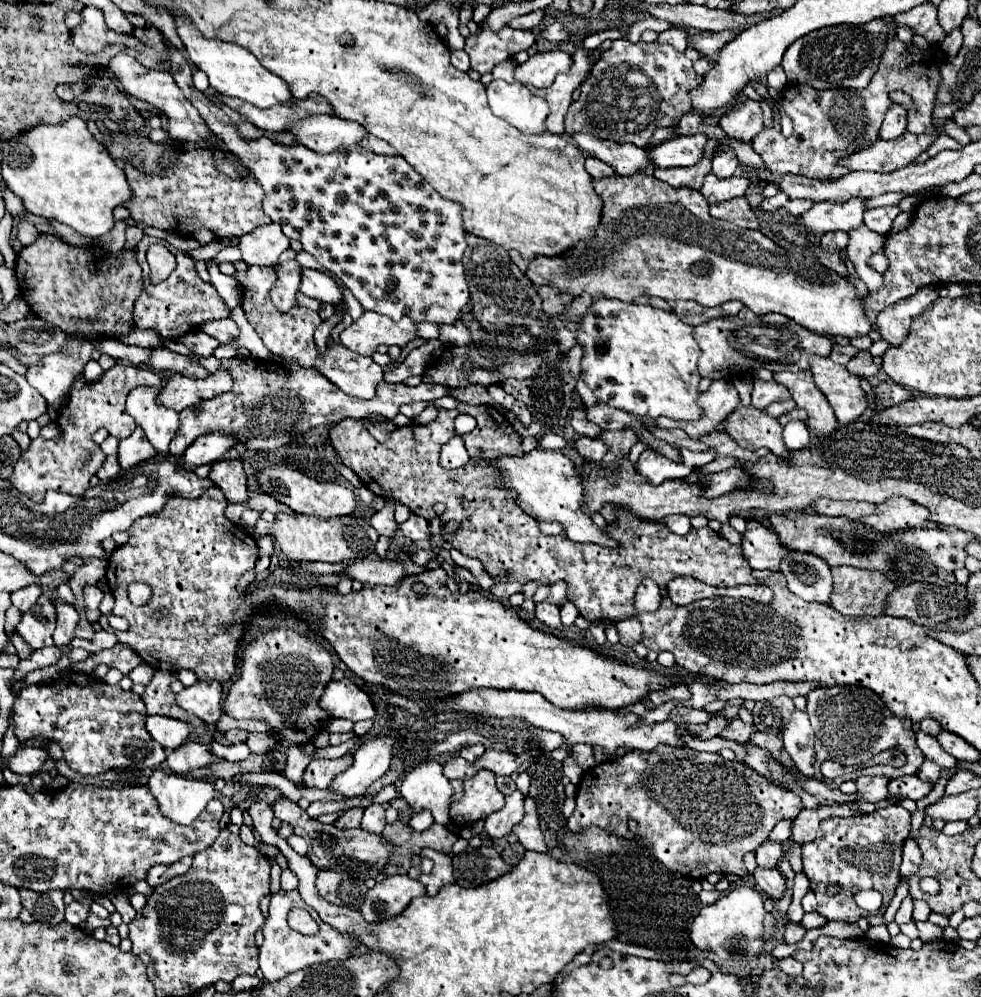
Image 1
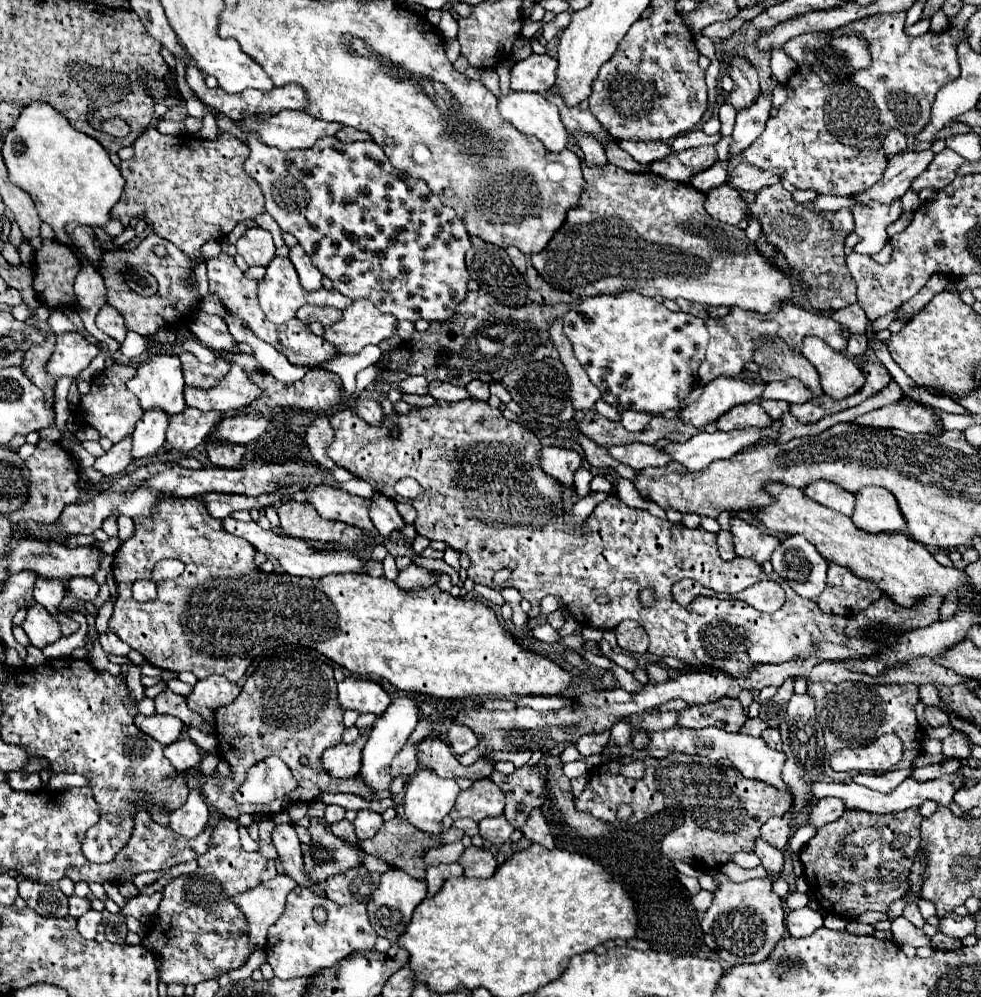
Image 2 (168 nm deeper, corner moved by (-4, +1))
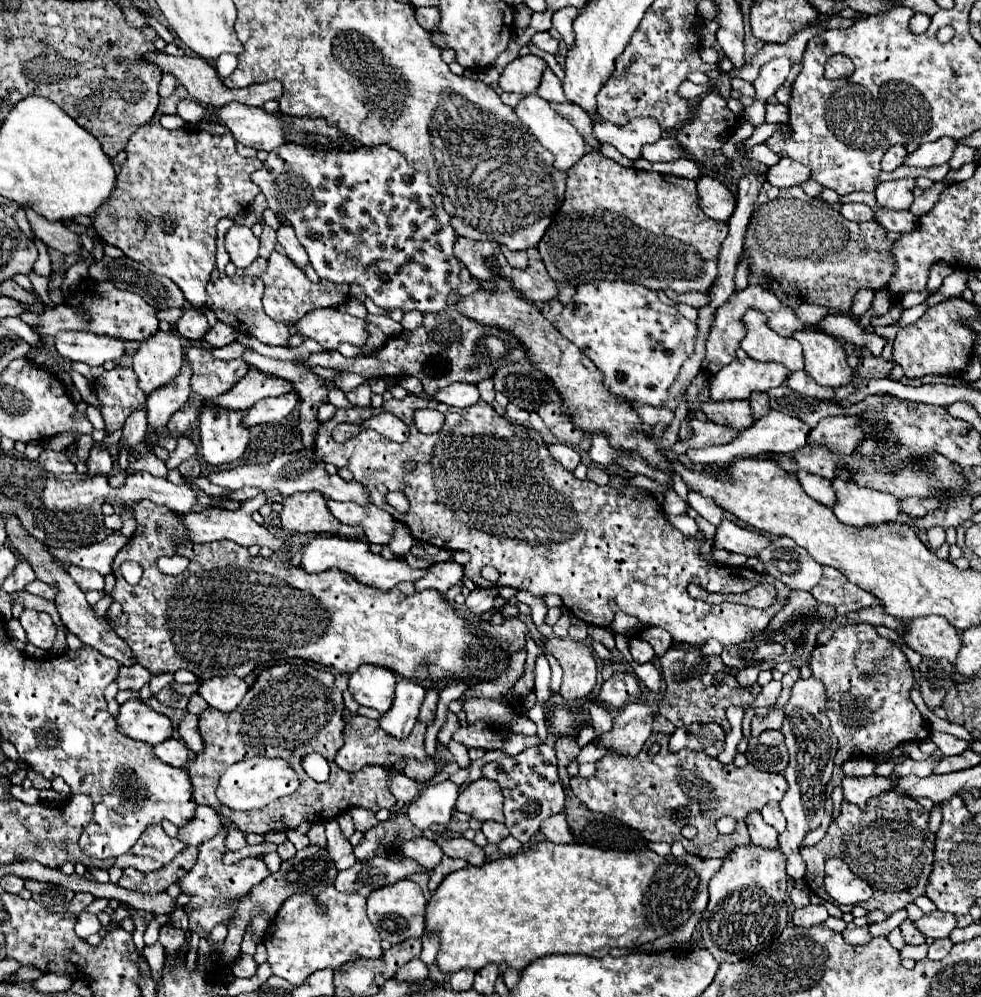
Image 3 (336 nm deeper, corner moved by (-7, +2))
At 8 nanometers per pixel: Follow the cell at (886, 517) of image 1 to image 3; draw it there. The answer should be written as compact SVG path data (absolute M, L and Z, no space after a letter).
M839 466L831 482L837 498L833 504L833 512L843 524L871 526L881 522L893 522L899 518L901 512L895 496L873 488L863 488L853 480L847 480L851 476L851 470Z

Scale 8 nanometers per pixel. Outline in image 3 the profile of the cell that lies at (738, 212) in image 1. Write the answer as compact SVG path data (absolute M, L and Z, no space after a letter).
M707 174L699 176L695 180L697 184L697 196L699 196L699 208L713 220L727 222L735 210L735 196L731 190L717 178L711 178Z

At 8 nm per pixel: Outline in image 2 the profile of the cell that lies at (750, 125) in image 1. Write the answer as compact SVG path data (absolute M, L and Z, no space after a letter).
M740 57L732 59L730 77L734 79L736 89L732 91L732 95L728 95L726 103L730 103L736 111L746 109L746 105L752 105L752 101L756 101L756 97L760 97L758 73L746 59L740 59Z

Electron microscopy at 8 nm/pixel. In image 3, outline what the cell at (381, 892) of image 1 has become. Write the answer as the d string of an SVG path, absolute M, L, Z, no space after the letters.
M399 880L395 884L383 886L369 894L367 914L371 924L377 928L379 936L389 944L399 944L407 938L421 938L425 932L425 896L421 888L411 880Z

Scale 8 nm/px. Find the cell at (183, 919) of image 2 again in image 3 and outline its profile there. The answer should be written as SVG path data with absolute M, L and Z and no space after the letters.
M223 826L223 830L219 834L211 840L207 840L205 844L201 844L197 864L193 866L193 870L187 876L183 876L179 880L181 892L191 896L191 902L187 904L189 926L193 932L199 932L201 936L207 936L211 932L211 928L219 922L229 924L231 914L233 914L231 902L243 898L251 888L257 886L269 874L269 870L261 858L245 858L231 866L223 864L221 856L225 852L225 839L228 832L228 827Z

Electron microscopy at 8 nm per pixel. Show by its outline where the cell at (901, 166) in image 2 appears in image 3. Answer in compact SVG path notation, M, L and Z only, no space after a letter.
M943 136L943 138L935 140L935 142L919 146L913 154L909 154L905 158L905 164L907 166L919 166L919 168L929 168L929 166L945 164L945 162L951 160L955 146L957 146L955 138Z

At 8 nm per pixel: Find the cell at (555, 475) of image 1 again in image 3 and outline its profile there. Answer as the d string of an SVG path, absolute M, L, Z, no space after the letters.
M551 444L549 446L549 452L551 456L565 468L565 470L575 470L575 466L579 464L579 454L571 448L571 446L565 446L565 444Z

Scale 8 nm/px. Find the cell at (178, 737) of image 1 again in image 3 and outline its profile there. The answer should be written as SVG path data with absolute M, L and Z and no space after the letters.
M127 700L119 706L117 728L121 734L147 744L159 744L173 734L171 720L141 700Z

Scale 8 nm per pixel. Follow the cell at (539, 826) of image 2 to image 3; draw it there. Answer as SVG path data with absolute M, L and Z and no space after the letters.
M559 812L559 814L555 814L555 816L547 818L547 820L543 820L541 832L545 834L547 840L551 840L555 844L569 844L569 842L575 840L563 812Z

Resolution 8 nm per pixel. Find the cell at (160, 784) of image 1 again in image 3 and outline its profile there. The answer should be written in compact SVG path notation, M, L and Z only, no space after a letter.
M197 806L197 814L195 818L179 828L179 840L185 842L185 844L193 844L193 846L199 846L207 840L211 840L215 834L219 834L219 830L223 828L223 822L221 822L221 816L217 814L215 808L211 806Z

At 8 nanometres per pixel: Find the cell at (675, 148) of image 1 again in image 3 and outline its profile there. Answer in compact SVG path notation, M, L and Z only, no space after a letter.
M639 116L623 126L611 124L607 120L593 122L591 134L599 140L599 144L611 144L623 156L637 160L637 158L641 158L641 148L645 144L653 144L661 138L661 128L659 128L657 120Z

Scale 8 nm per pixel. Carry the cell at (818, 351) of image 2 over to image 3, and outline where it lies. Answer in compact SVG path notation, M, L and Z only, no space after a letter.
M815 328L799 330L793 336L803 346L803 362L805 372L819 384L829 388L847 386L853 378L851 368L847 366L845 352L841 344Z

